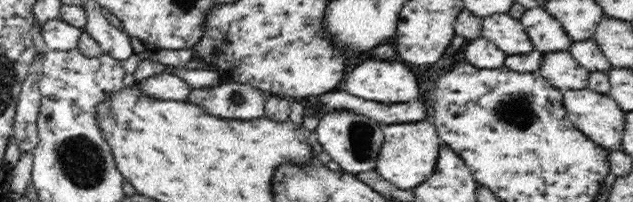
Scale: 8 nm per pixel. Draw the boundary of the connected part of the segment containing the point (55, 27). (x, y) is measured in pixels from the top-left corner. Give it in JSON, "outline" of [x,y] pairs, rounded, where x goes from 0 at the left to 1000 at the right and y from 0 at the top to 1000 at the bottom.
{"outline":[[[93,84],[76,99],[66,129],[66,183],[81,252],[111,252],[123,238],[130,139],[122,139]]]}

